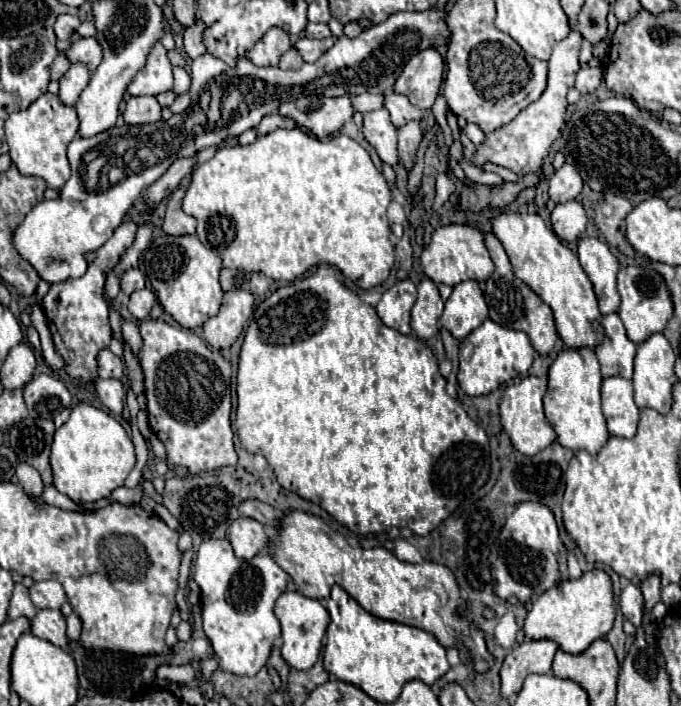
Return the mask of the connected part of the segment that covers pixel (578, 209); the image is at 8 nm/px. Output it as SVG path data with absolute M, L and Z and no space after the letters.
M577 200L557 204L551 214L551 224L553 224L553 232L561 240L565 242L577 240L585 232L585 226L587 226L587 214L583 210L583 204Z

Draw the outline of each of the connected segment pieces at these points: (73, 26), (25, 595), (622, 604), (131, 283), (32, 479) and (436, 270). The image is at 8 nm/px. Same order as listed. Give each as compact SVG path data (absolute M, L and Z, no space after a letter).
M61 14L55 22L57 40L69 40L77 32L79 24L81 24L81 20L77 14Z
M15 584L15 590L13 590L13 596L11 596L11 604L9 604L9 618L19 618L19 616L25 616L25 618L33 618L35 616L35 606L29 598L29 590L23 586L23 584Z
M629 584L629 586L625 586L621 590L621 594L619 594L619 608L621 608L623 616L631 624L635 624L635 626L641 624L641 618L643 618L643 612L645 612L643 610L643 594L641 594L641 590L635 584Z
M129 268L127 272L123 272L123 278L121 278L121 290L125 296L129 296L131 292L135 290L141 290L145 288L145 276L137 270L137 268Z
M19 462L19 464L17 464L17 478L19 478L21 488L23 488L29 496L39 496L39 494L41 494L41 490L43 490L43 480L41 480L39 472L37 472L33 466L29 466L29 464L25 464L25 462Z
M461 224L443 226L433 232L431 244L421 254L421 266L423 266L423 272L433 282L437 282L437 284L443 282L449 286L455 286L463 280L485 282L495 272L495 264L493 264L489 250L485 246L485 236L477 228L461 226Z

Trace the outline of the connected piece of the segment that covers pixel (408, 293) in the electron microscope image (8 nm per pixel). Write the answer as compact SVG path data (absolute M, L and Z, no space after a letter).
M399 280L395 286L391 286L383 294L383 298L375 306L375 310L387 326L399 330L401 334L411 334L409 314L415 304L415 298L417 298L415 284L411 280Z

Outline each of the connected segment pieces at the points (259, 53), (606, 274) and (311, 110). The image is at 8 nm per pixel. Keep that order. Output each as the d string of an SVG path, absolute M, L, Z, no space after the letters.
M273 26L263 34L257 46L253 46L247 52L247 56L257 66L277 66L281 54L285 54L289 48L291 48L291 36L285 30Z
M581 238L579 240L579 262L589 276L601 314L613 314L619 310L619 292L617 292L617 272L619 260L599 238Z
M347 94L339 98L305 96L295 102L281 104L279 114L295 120L299 128L307 128L323 140L341 130L341 126L353 116L353 106Z

